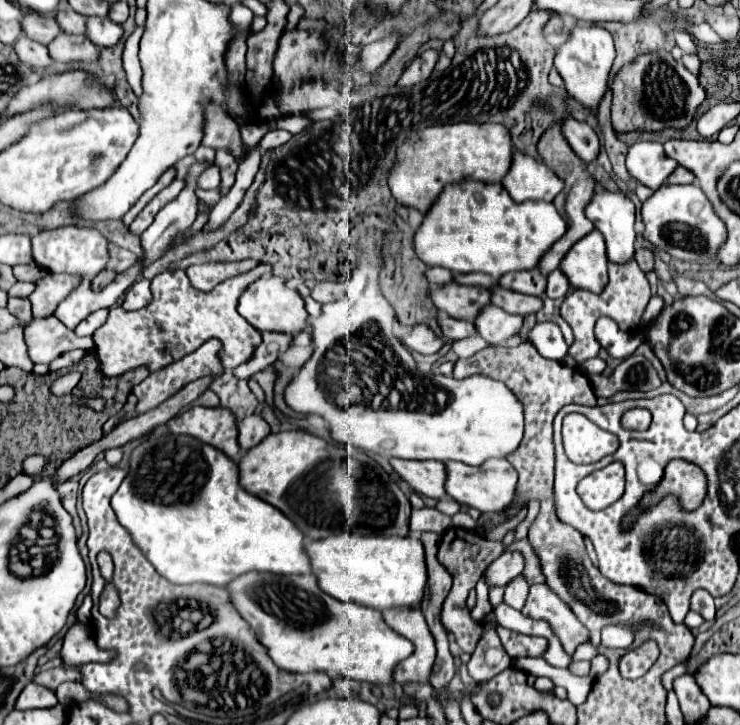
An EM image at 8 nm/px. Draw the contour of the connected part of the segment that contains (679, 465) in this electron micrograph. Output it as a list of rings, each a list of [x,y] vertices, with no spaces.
[[[670,460],[670,464],[664,468],[660,484],[656,484],[650,492],[646,492],[642,502],[624,516],[624,528],[630,530],[634,520],[644,510],[652,508],[666,496],[676,496],[684,512],[696,510],[706,498],[706,474],[702,474],[702,468],[690,464],[688,460]]]

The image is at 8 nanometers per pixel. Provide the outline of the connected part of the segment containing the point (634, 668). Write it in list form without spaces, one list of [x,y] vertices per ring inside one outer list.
[[[648,640],[640,648],[628,652],[626,656],[622,656],[620,672],[624,676],[642,676],[656,662],[656,658],[658,658],[658,646],[656,646],[656,642]]]

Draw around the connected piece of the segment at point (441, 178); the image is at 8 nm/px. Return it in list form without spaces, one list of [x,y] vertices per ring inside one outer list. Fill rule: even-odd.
[[[442,124],[414,132],[398,148],[398,164],[390,172],[390,190],[398,204],[426,214],[448,184],[462,180],[480,180],[498,184],[506,176],[514,156],[514,144],[508,128],[502,124]]]

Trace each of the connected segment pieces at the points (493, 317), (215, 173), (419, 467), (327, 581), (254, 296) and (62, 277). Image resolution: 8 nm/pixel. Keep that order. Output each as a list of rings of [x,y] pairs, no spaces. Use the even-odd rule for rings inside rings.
[[[486,306],[486,308],[482,308],[482,312],[474,320],[474,324],[476,324],[478,334],[490,346],[498,346],[498,344],[508,342],[512,336],[520,334],[524,318],[502,312],[502,308],[496,308],[496,306]]]
[[[212,164],[202,176],[200,176],[200,188],[204,190],[212,190],[220,186],[220,168],[218,164]]]
[[[390,458],[390,464],[400,474],[400,478],[406,480],[416,492],[434,500],[442,500],[446,496],[446,468],[442,462]]]
[[[340,532],[332,538],[316,540],[306,546],[318,586],[344,602],[364,604],[374,610],[420,610],[428,600],[428,576],[424,564],[424,548],[418,538],[406,536],[358,536]]]
[[[274,274],[260,276],[256,282],[252,282],[244,290],[238,302],[238,312],[260,332],[268,330],[268,332],[286,332],[286,334],[302,332],[306,326],[306,316],[308,316],[308,312],[304,310],[302,296],[296,290],[288,288],[284,278]]]
[[[46,274],[44,278],[40,278],[36,282],[36,290],[28,296],[28,300],[32,302],[34,316],[50,316],[76,284],[78,278],[68,274]]]

